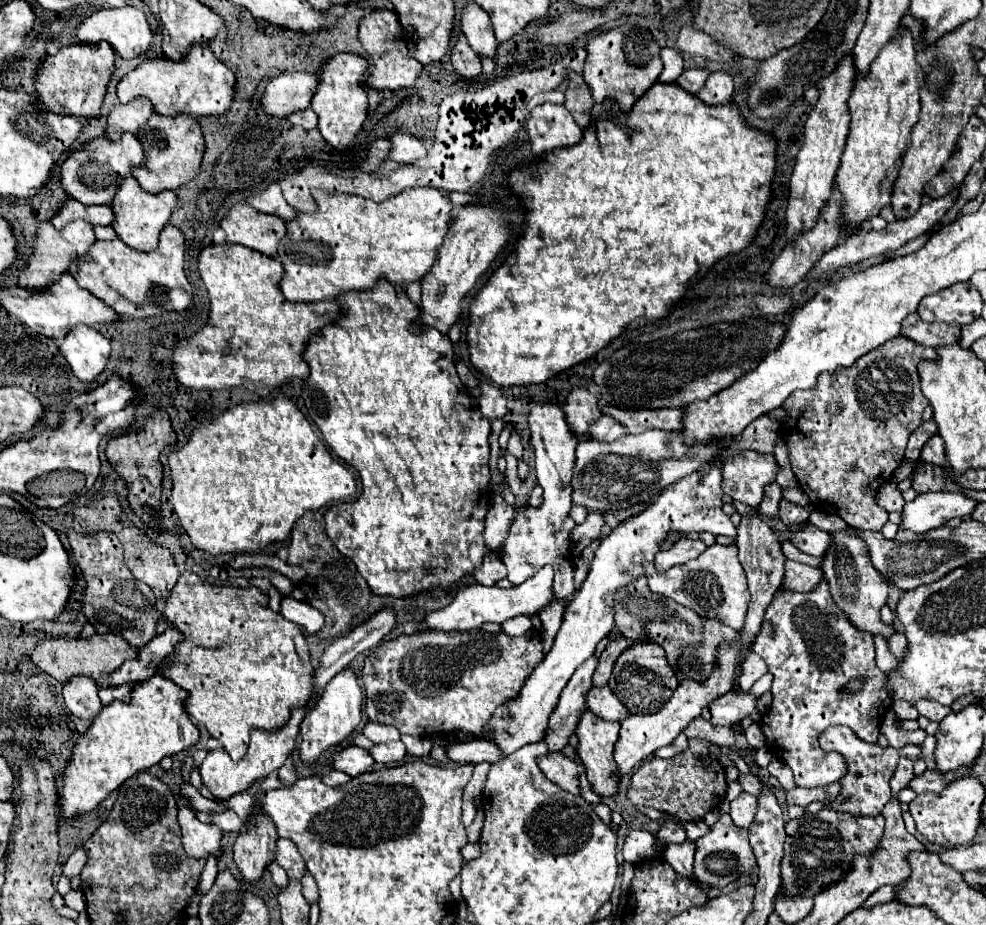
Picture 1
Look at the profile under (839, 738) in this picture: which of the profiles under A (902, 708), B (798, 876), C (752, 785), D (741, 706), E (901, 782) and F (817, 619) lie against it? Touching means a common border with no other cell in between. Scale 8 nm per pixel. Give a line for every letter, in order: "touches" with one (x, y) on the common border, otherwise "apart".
A: apart
B: touches (851, 814)
C: apart
D: apart
E: touches (895, 771)
F: touches (837, 752)

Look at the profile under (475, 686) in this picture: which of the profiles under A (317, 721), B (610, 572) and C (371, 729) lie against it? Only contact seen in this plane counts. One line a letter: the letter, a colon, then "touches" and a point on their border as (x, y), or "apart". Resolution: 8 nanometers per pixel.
A: touches (361, 687)
B: touches (515, 696)
C: touches (386, 724)

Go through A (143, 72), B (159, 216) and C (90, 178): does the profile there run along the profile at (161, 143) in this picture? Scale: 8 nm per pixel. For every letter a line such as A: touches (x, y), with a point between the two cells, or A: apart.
A: touches (176, 115)
B: touches (148, 191)
C: touches (145, 154)

